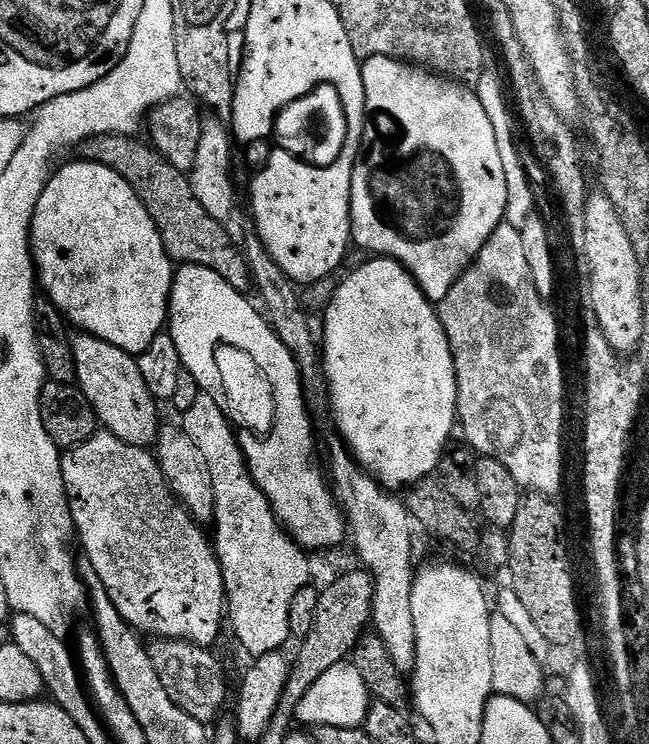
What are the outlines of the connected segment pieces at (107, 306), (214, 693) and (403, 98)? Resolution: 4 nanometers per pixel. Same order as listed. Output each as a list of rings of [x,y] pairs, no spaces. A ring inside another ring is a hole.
[[[76,158],[73,164],[68,164],[65,168],[57,167],[55,169],[54,175],[49,179],[48,185],[45,186],[42,198],[36,207],[36,217],[32,219],[32,250],[38,269],[38,280],[43,291],[44,288],[48,291],[49,298],[57,304],[53,305],[71,323],[73,320],[80,327],[80,330],[98,336],[133,354],[146,351],[154,342],[154,338],[165,331],[170,320],[170,305],[174,293],[174,261],[168,254],[168,245],[164,242],[164,233],[160,225],[157,224],[152,211],[141,200],[140,193],[133,188],[132,183],[125,176],[119,176],[112,168],[108,168],[105,164],[96,164],[92,160]]]
[[[165,639],[160,649],[155,649],[154,656],[160,665],[173,696],[179,698],[184,709],[206,726],[228,704],[228,676],[220,665],[218,657],[211,647],[192,644],[188,640]]]
[[[370,56],[363,61],[364,95],[366,108],[376,119],[376,132],[380,135],[380,160],[368,168],[368,188],[372,196],[353,195],[352,198],[352,239],[355,247],[365,248],[380,258],[391,258],[404,265],[415,277],[416,283],[423,289],[425,296],[433,302],[446,298],[455,283],[471,265],[496,227],[505,219],[507,210],[507,178],[504,165],[505,154],[499,149],[495,136],[494,123],[487,116],[486,107],[471,87],[445,78],[423,66],[409,64],[402,60],[391,60],[385,56]]]

